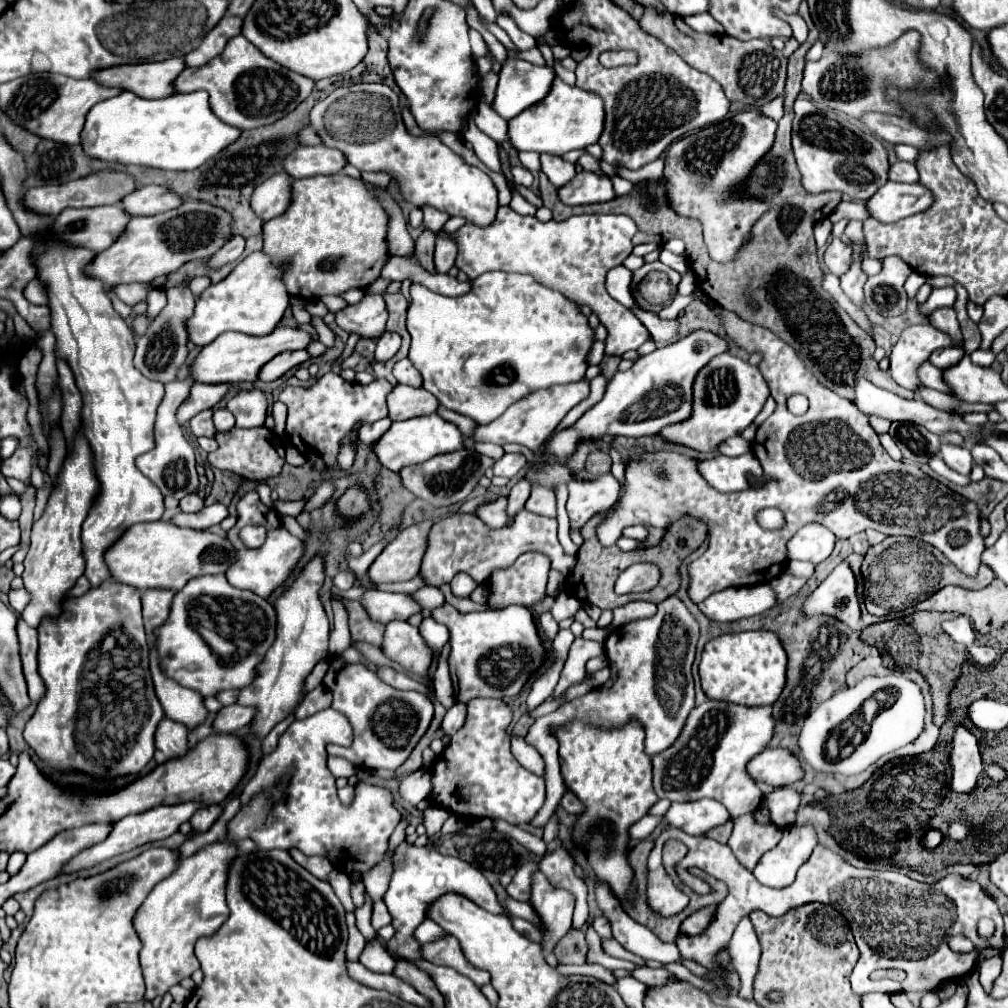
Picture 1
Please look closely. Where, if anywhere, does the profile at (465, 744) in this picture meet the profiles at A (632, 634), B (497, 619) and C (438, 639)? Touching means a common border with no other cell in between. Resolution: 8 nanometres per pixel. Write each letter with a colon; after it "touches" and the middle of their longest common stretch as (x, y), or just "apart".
A: touches (543, 802)
B: touches (488, 697)
C: apart

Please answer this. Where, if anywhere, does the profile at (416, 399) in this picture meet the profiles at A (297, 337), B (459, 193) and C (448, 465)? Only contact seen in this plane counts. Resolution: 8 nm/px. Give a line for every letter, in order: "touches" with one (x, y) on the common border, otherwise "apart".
A: apart
B: apart
C: apart

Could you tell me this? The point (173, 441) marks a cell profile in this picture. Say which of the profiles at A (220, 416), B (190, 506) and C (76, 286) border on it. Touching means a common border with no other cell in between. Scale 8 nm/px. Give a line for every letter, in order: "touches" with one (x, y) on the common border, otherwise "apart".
A: apart
B: touches (188, 494)
C: touches (151, 448)

